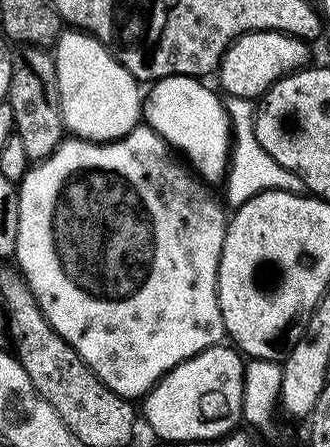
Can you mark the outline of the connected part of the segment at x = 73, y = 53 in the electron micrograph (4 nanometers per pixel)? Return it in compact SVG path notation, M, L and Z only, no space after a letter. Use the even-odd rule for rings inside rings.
M64 31L60 33L59 40L53 46L53 56L57 71L57 87L61 95L61 119L64 130L72 138L98 142L115 141L140 124L140 82L135 80L134 75L112 55L103 42L82 31Z

